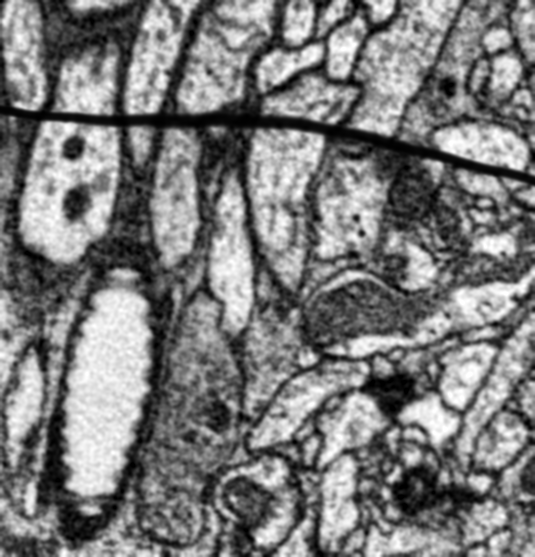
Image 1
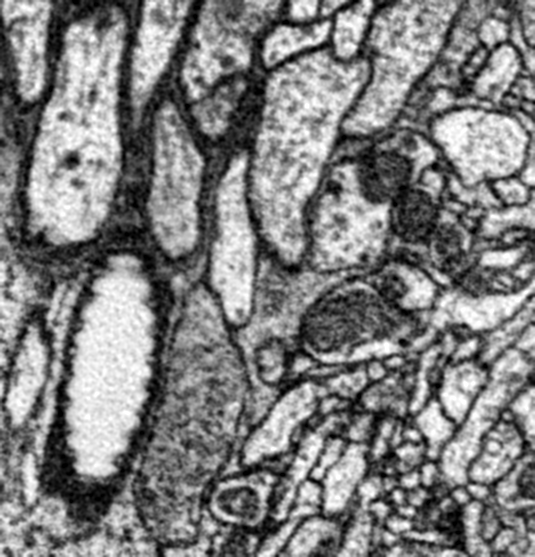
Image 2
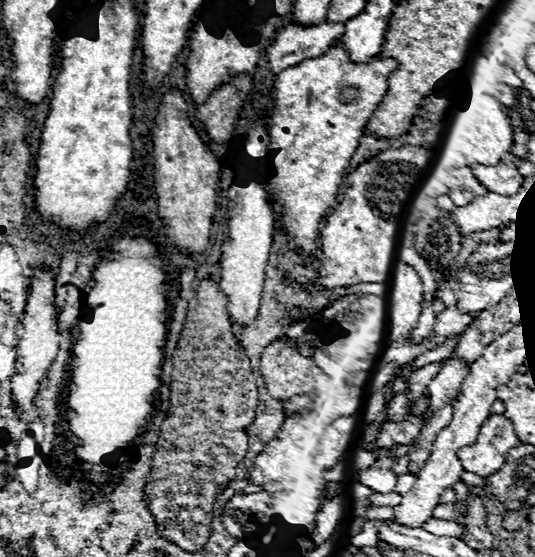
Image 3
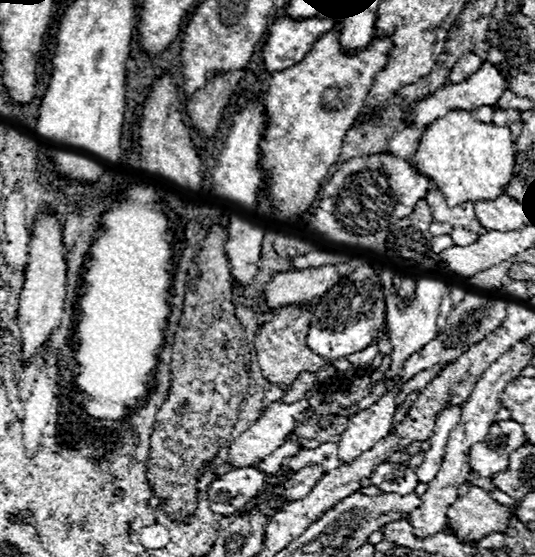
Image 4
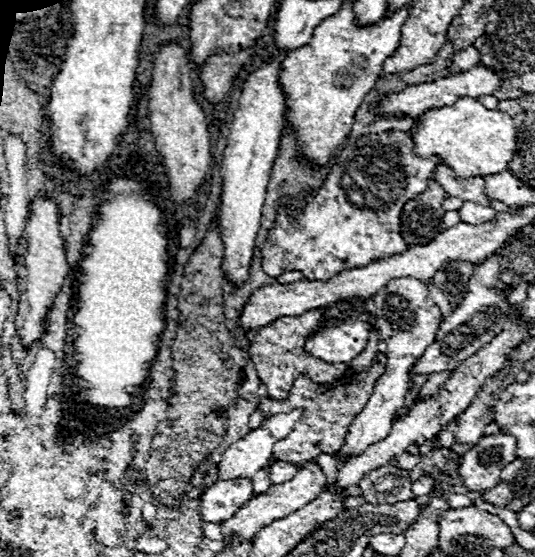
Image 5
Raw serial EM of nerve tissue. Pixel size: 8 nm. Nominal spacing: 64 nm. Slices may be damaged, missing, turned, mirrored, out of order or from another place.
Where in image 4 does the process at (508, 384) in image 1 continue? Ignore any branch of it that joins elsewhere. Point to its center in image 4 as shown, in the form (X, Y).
(479, 414)

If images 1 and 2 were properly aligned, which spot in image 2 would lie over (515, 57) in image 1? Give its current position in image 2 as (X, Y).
(517, 46)

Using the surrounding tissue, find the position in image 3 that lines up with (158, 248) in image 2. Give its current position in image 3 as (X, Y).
(165, 259)

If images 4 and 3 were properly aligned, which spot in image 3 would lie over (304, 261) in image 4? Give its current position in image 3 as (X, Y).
(305, 293)

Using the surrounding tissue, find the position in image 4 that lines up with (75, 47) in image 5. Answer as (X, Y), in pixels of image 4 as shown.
(67, 64)

